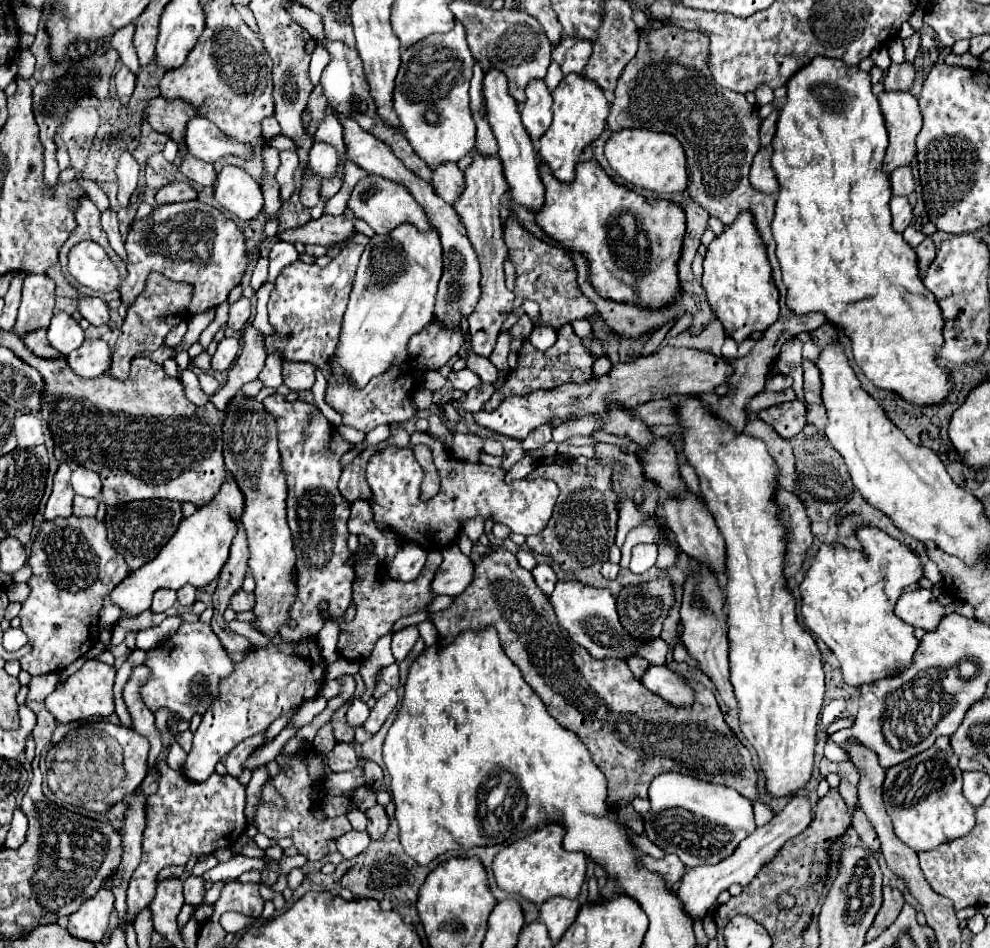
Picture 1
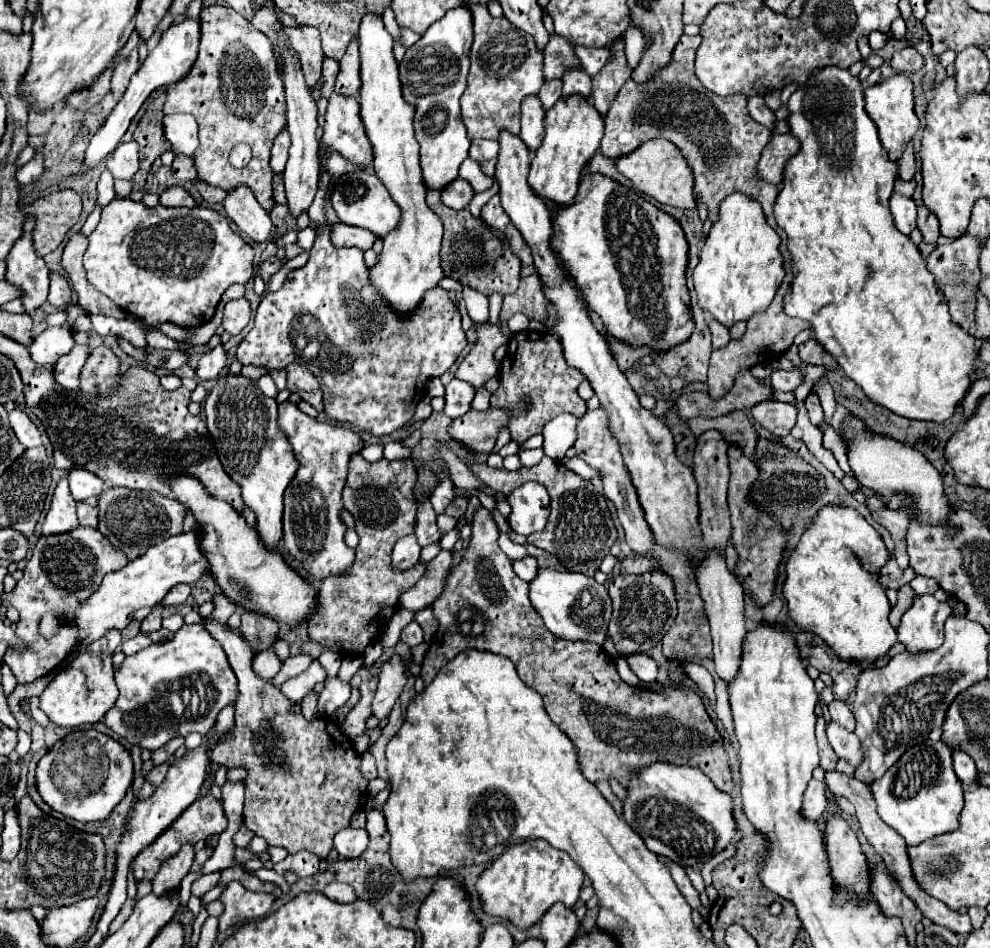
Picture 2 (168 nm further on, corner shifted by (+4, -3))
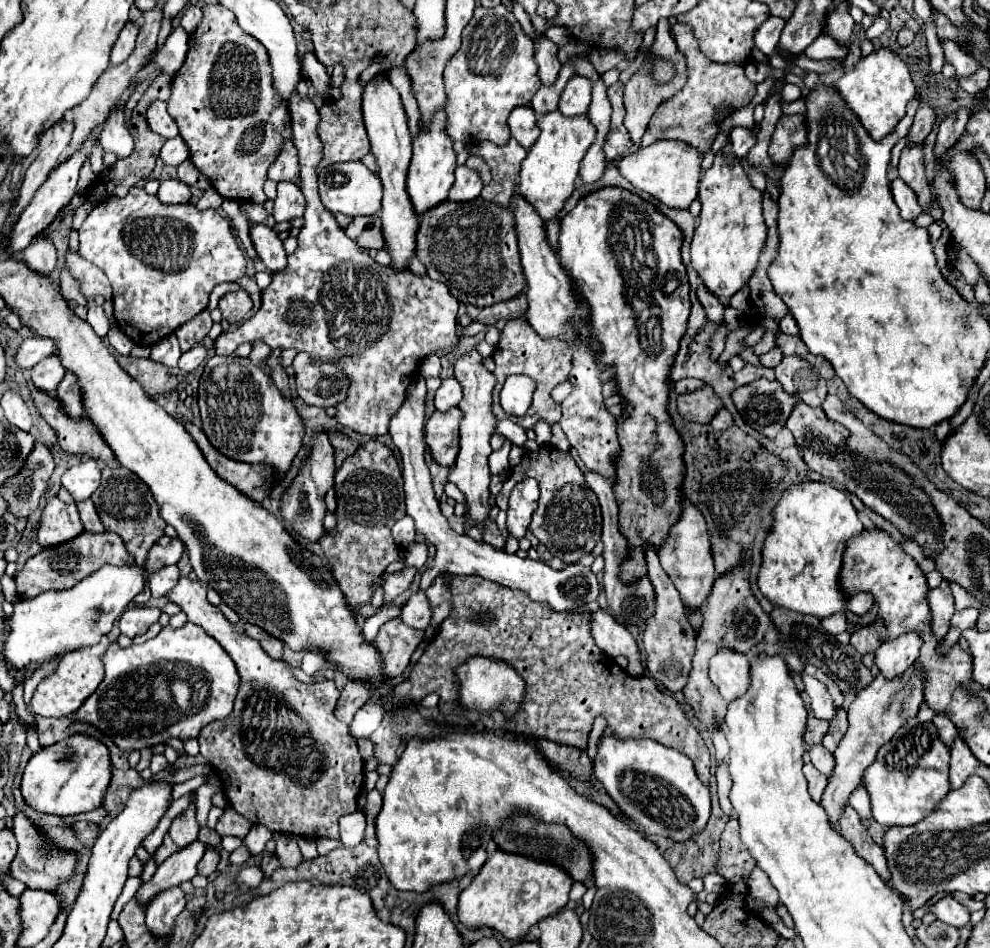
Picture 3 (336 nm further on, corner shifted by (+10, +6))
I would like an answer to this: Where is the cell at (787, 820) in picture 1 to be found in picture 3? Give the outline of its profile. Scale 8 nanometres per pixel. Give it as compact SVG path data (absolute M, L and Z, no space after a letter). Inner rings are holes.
M812 763L804 765L804 775L806 775L806 779L808 779L808 793L810 793L810 797L812 797L816 803L820 803L820 797L822 797L824 789L826 789L828 779L822 777L822 773L818 773L818 769L816 769Z

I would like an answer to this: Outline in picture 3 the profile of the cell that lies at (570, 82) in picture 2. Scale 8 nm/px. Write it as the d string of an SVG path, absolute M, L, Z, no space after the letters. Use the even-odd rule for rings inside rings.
M582 75L570 77L568 85L562 91L558 111L562 111L566 117L588 113L590 89L592 89L592 83L586 77L582 77Z

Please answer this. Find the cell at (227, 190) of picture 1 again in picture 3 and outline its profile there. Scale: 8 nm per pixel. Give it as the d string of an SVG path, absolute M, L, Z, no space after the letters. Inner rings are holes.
M250 223L250 239L256 247L258 257L268 267L270 273L282 271L286 267L286 253L278 235L264 223Z

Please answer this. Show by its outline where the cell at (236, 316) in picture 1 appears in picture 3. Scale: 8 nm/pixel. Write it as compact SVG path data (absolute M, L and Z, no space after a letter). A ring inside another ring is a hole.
M244 289L236 291L236 293L226 293L222 299L220 299L220 311L222 311L222 317L230 323L230 325L236 325L240 323L248 311L252 309L252 301L248 297L248 293Z

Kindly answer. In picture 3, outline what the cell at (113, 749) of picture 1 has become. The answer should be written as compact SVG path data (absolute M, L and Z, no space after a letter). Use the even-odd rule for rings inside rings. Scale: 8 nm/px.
M74 733L50 747L34 753L24 769L22 795L38 811L54 815L80 815L102 805L112 781L112 761L108 747L92 735Z

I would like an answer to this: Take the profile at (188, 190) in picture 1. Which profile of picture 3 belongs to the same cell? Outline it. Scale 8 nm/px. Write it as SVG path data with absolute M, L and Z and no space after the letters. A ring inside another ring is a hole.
M168 179L160 183L158 199L162 203L188 203L190 201L190 187L178 179Z

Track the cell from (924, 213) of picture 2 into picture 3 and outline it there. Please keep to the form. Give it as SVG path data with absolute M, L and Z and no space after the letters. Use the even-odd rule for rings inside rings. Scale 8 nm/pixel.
M920 145L916 149L902 149L902 157L900 157L900 165L898 165L898 175L916 193L918 203L920 203L922 211L926 213L930 209L930 203L932 203L932 191L930 191L928 177L924 173L922 147Z

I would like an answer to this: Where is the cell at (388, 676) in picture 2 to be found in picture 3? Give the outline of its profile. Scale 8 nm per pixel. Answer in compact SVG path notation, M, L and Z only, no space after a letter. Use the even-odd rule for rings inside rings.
M400 617L384 623L374 639L374 647L382 659L382 673L386 679L398 677L410 663L412 653L420 645L424 631L402 625Z

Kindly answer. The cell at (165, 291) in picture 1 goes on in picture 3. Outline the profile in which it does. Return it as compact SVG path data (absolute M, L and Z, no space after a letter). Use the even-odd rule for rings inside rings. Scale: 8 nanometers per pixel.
M66 373L66 377L62 379L62 383L58 385L56 391L58 399L62 401L62 407L66 409L68 415L72 417L80 417L84 413L84 405L82 405L82 389L78 383L78 377L74 377L74 373Z

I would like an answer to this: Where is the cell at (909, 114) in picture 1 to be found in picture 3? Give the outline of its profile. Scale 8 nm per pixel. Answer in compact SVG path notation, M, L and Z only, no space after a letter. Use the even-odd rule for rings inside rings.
M880 49L860 59L856 69L842 75L834 85L852 107L852 111L860 117L864 129L874 141L882 141L888 133L896 129L898 121L906 115L908 103L916 95L916 85L912 81L910 69L900 59L900 55L890 49Z

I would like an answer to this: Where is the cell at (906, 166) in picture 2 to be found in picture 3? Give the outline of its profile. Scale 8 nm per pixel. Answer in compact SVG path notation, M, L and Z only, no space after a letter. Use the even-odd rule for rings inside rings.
M928 105L920 107L920 109L916 111L914 123L912 123L912 127L910 127L908 135L906 135L906 145L908 145L908 147L920 145L920 143L926 139L926 135L930 133L932 123L934 123L934 109L928 107Z

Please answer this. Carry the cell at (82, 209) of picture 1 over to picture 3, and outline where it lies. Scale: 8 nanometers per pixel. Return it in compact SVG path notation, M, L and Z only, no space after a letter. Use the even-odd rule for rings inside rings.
M68 249L64 253L64 265L72 273L72 277L76 279L78 289L86 299L92 299L94 295L102 295L106 301L112 301L110 281L96 265L90 265L90 261L82 259L72 249Z

